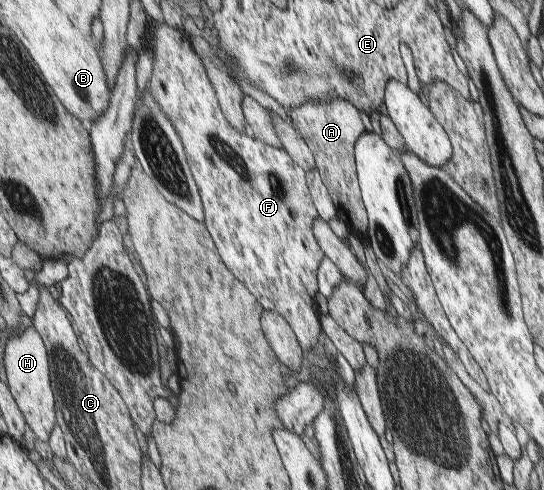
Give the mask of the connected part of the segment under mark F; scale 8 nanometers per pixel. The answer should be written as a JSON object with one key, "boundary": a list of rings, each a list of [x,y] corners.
{"boundary":[[[166,22],[156,27],[153,32],[153,71],[148,83],[150,94],[154,94],[184,144],[184,152],[190,160],[190,170],[202,198],[206,230],[230,274],[257,297],[264,311],[285,317],[302,351],[310,351],[316,342],[320,342],[320,328],[310,296],[316,292],[314,272],[322,260],[322,249],[313,235],[312,227],[319,217],[304,184],[304,170],[285,149],[272,148],[261,140],[234,130],[220,112],[214,88],[206,76],[204,61],[187,32],[176,30]]]}

